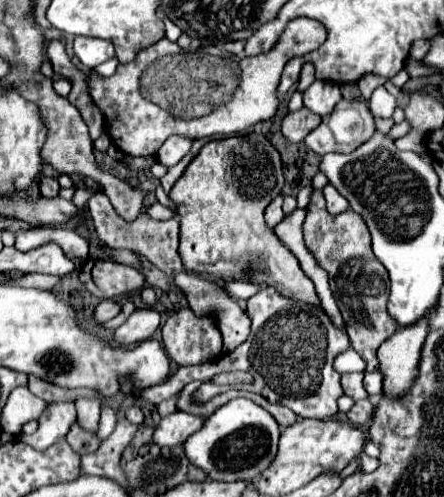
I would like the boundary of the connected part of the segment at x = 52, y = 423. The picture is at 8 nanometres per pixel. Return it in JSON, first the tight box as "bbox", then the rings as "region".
{"bbox":[21,402,75,450],"region":[[[55,402],[49,410],[39,418],[39,428],[31,436],[23,436],[21,440],[35,450],[47,450],[53,442],[63,440],[69,432],[69,426],[75,422],[75,404],[73,402]]]}

